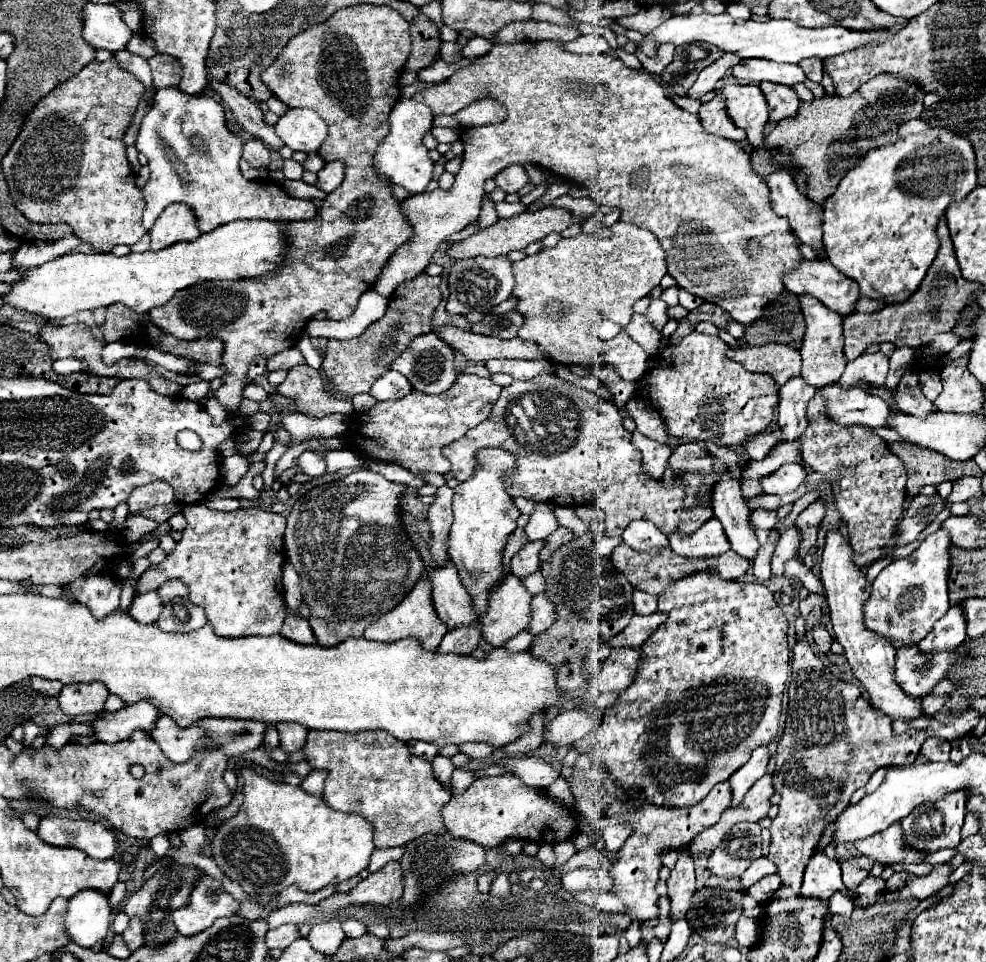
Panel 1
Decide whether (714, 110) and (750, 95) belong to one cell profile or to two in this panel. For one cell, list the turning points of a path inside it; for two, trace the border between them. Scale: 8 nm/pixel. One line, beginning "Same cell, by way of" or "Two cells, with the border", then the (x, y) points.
Two cells, with the border (719, 92), (725, 96), (725, 107), (728, 109), (730, 118), (732, 118), (733, 123), (738, 128), (744, 130), (745, 135), (747, 135), (747, 141)

